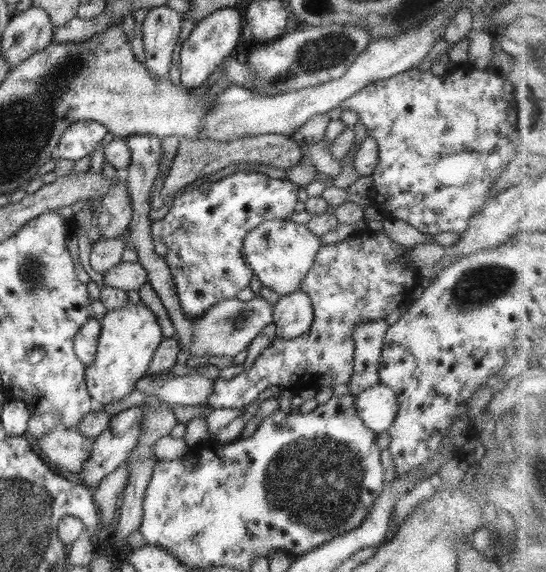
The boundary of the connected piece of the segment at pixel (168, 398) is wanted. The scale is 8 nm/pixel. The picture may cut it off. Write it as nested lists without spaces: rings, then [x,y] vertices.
[[[202,374],[147,375],[141,377],[135,389],[154,395],[162,404],[170,405],[200,405],[204,403],[213,390],[212,379]]]

